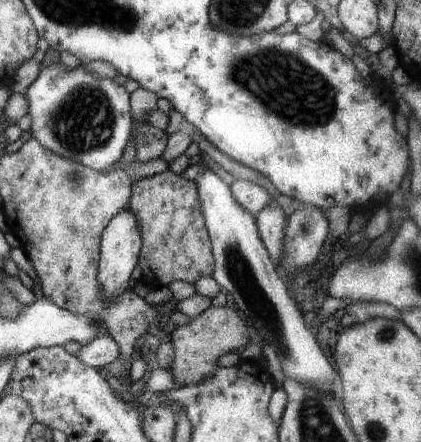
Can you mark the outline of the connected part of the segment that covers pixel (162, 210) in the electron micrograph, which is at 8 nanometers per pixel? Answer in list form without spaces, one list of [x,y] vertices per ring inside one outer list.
[[[170,169],[136,180],[127,204],[140,224],[142,245],[138,258],[143,280],[167,287],[175,280],[193,284],[214,269],[212,244],[201,208],[196,182]]]

